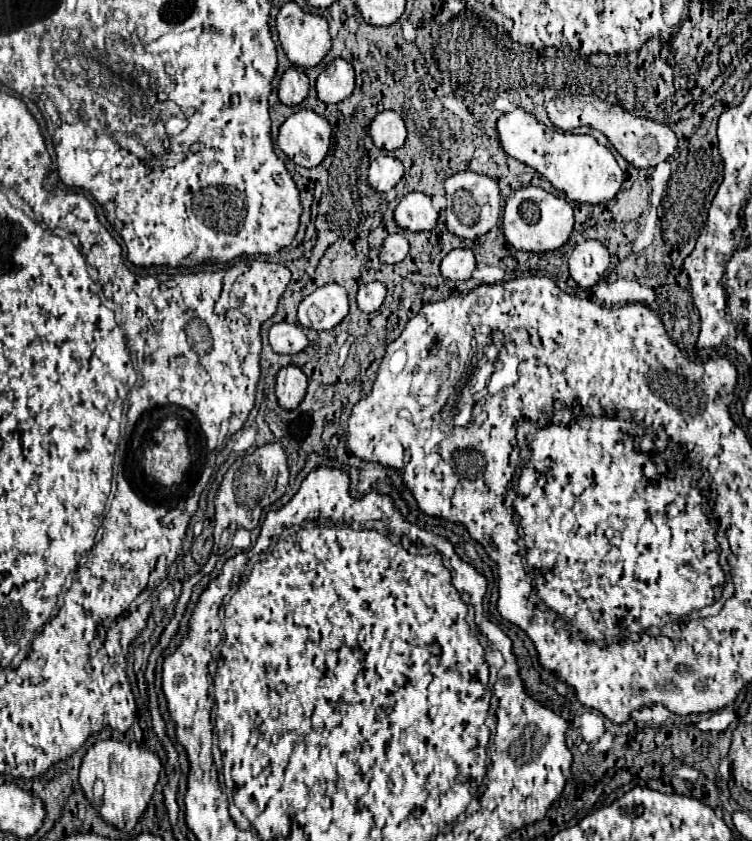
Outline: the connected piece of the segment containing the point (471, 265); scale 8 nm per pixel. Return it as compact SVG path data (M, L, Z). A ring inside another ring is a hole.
M453 249L441 261L441 275L451 281L469 279L475 269L475 255L471 249Z

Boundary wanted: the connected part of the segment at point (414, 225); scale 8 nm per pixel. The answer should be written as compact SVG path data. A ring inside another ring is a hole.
M407 193L395 207L395 223L405 231L431 231L439 213L423 193Z

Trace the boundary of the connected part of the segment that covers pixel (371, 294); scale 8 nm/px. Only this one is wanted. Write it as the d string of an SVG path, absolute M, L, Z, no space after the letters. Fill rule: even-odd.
M379 281L361 285L359 291L357 291L357 305L359 305L359 309L365 311L365 313L377 311L381 307L383 299L385 299L385 293L387 293L387 289Z

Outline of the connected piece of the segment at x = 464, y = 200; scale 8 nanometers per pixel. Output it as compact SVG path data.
M463 171L445 181L445 225L447 229L461 237L461 239L477 239L491 231L499 221L501 211L501 199L499 199L499 187L491 177L477 175L473 171Z

